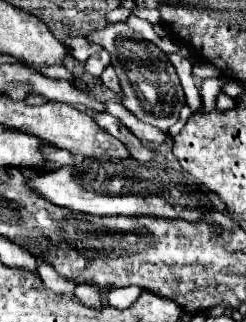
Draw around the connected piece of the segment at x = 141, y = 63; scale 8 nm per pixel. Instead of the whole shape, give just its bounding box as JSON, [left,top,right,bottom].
[87,24,185,130]

